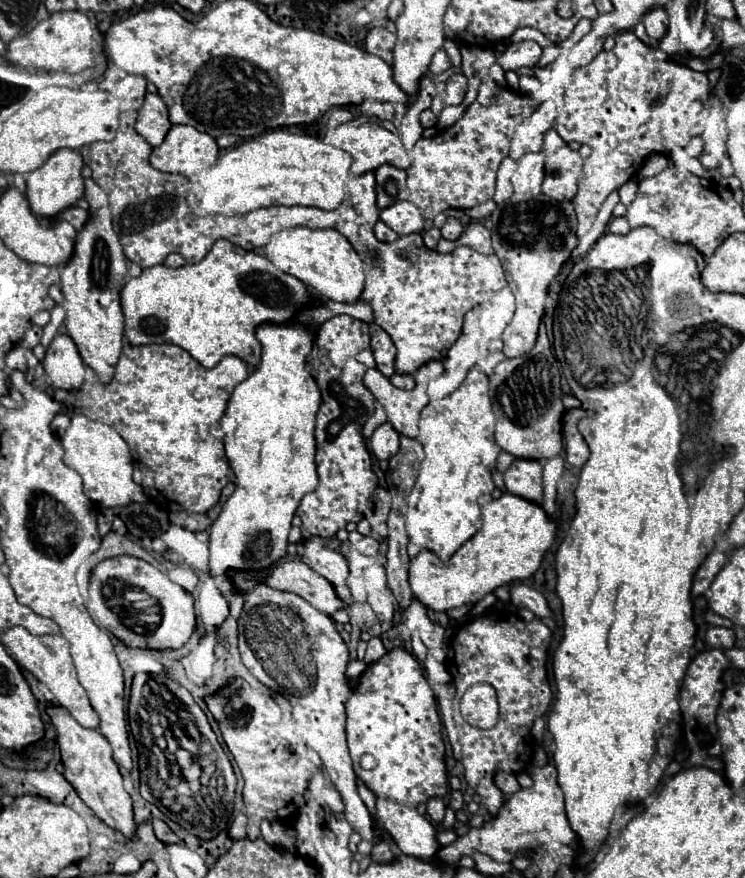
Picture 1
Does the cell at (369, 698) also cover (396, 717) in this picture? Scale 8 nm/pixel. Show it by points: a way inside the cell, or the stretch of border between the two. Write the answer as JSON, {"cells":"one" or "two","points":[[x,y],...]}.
{"cells":"one","points":[[387,712]]}

